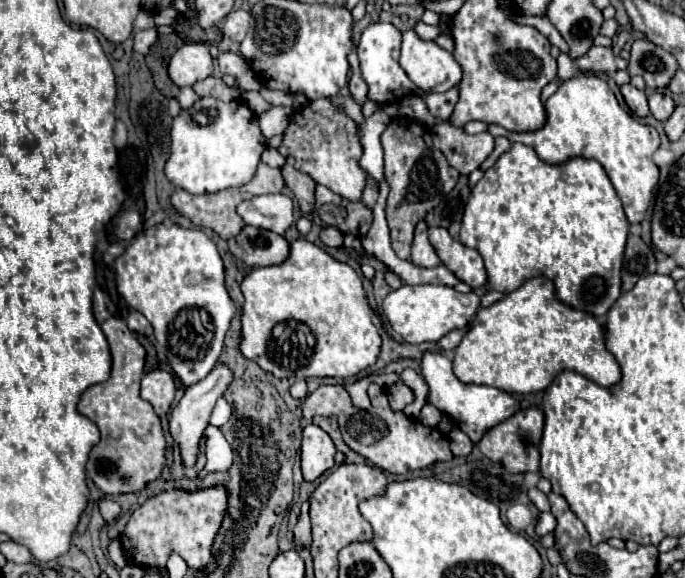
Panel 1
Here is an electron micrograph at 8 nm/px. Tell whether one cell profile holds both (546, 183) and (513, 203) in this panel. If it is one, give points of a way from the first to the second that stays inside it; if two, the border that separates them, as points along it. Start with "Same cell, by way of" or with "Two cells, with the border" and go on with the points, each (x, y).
Same cell, by way of (514, 205)

